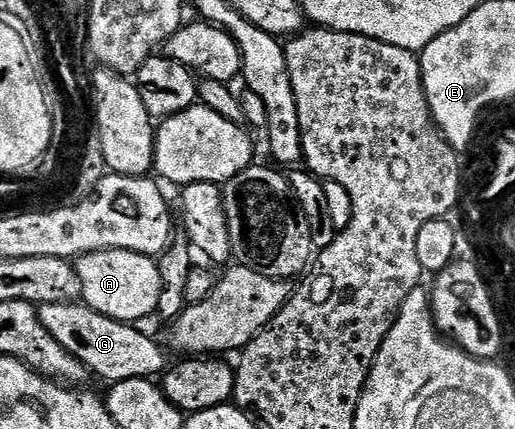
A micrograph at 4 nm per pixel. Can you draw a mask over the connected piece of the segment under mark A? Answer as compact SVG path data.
M124 249L93 251L76 260L81 302L121 323L137 324L158 309L161 293L161 275L157 262L151 256Z

